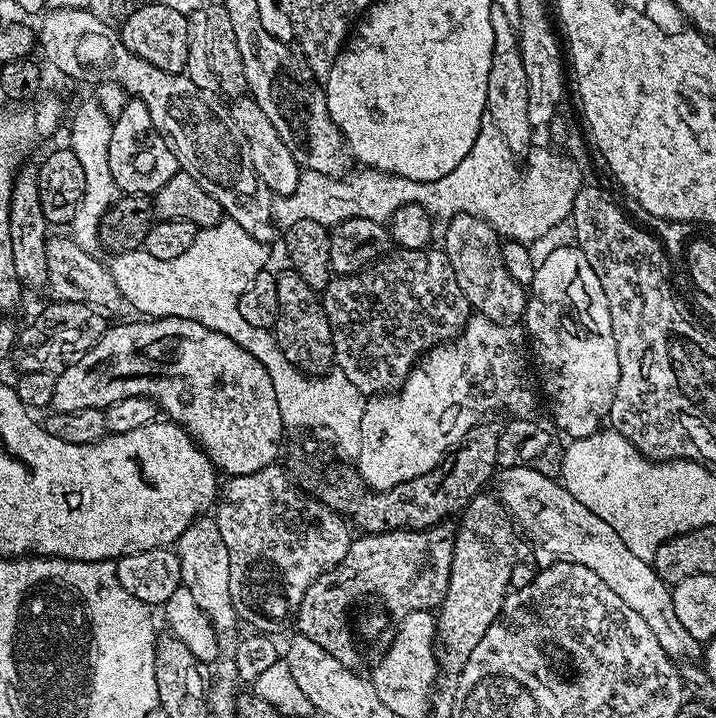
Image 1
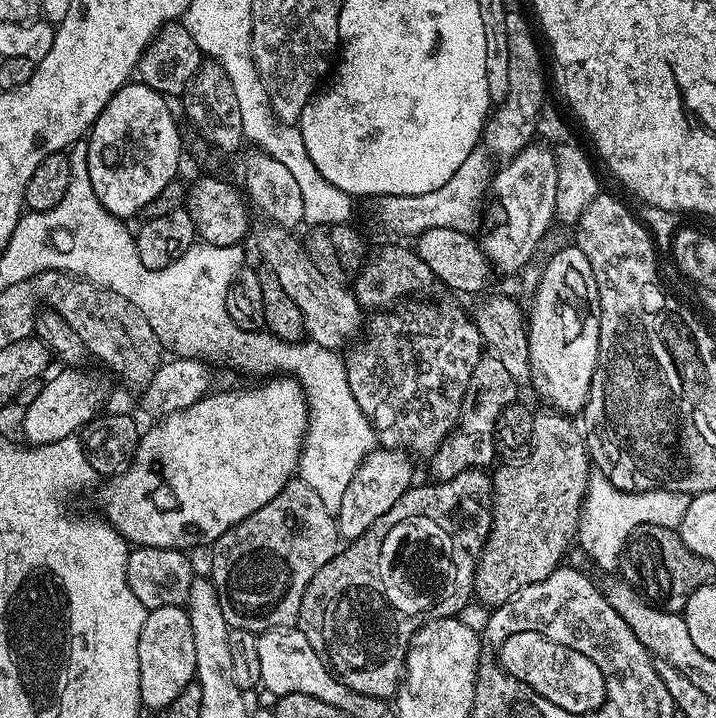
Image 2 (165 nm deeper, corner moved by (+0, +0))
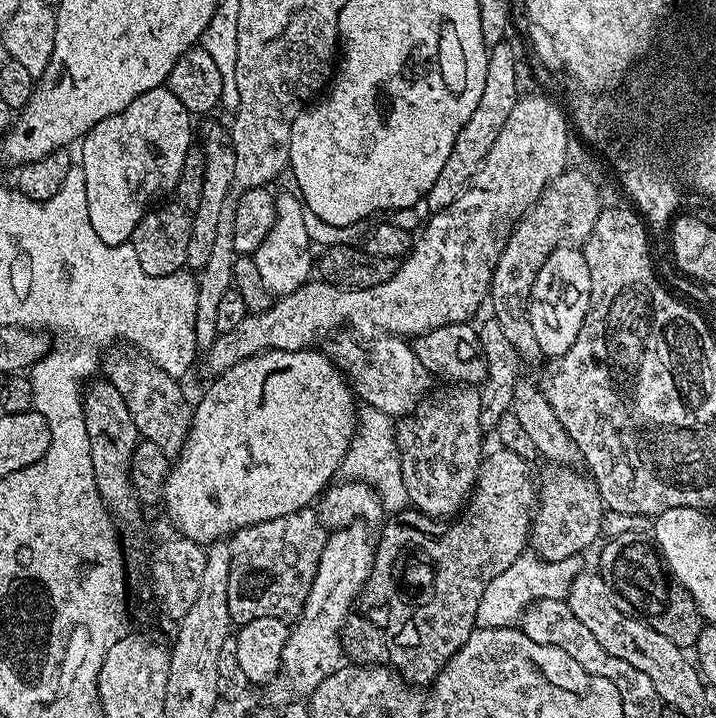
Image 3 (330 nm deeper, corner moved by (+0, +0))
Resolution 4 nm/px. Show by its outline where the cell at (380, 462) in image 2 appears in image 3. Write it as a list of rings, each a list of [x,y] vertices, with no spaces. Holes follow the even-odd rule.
[[[357,522],[347,528],[335,529],[324,544],[322,558],[318,558],[316,577],[303,610],[291,625],[282,652],[283,667],[278,673],[279,679],[284,679],[284,688],[292,698],[313,692],[323,680],[341,668],[345,659],[342,643],[344,625],[348,623],[348,617],[353,615],[354,605],[359,601],[364,584],[372,573],[374,540],[368,537],[366,525]]]

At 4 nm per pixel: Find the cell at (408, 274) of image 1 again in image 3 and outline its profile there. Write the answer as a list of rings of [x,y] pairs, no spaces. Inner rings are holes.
[[[475,387],[457,388],[460,389],[444,398],[419,405],[415,412],[401,417],[396,425],[408,501],[425,516],[439,520],[451,519],[463,509],[479,481],[484,457],[483,397]]]

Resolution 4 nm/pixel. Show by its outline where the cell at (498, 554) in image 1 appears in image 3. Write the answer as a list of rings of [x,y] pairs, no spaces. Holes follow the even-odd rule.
[[[556,466],[552,470],[553,472],[545,478],[544,484],[542,480],[538,488],[538,507],[534,512],[530,544],[541,558],[560,560],[571,555],[587,553],[587,548],[600,536],[600,527],[604,524],[604,516],[606,517],[606,505],[595,483],[587,475],[584,477],[582,473],[575,472],[575,467]]]

